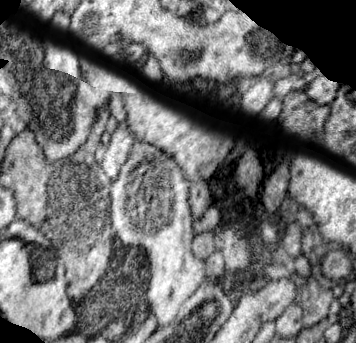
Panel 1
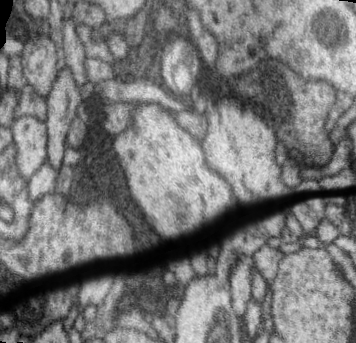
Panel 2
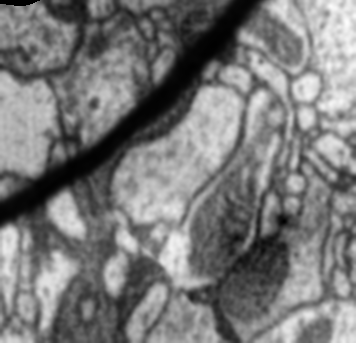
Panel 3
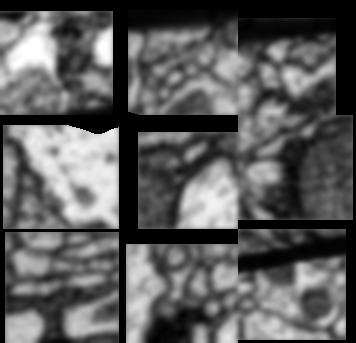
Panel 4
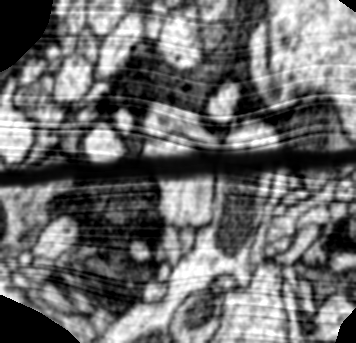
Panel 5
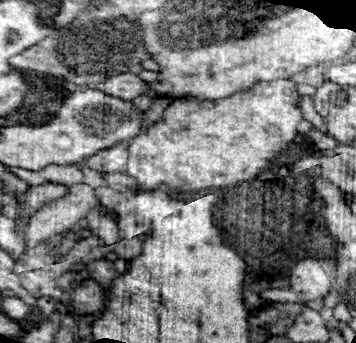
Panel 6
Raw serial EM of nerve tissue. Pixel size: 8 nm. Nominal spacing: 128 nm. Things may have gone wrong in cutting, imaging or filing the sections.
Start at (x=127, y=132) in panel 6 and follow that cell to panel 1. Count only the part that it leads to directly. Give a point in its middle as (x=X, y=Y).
(x=150, y=206)

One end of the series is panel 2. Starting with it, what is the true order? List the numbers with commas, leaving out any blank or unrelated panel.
2, 5, 3, 4, 1, 6

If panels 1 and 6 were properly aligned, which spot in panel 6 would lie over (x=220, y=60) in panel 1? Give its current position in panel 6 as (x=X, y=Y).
(x=338, y=231)

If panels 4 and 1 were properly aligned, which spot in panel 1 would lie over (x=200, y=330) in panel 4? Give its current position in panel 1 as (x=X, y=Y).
(x=275, y=226)

